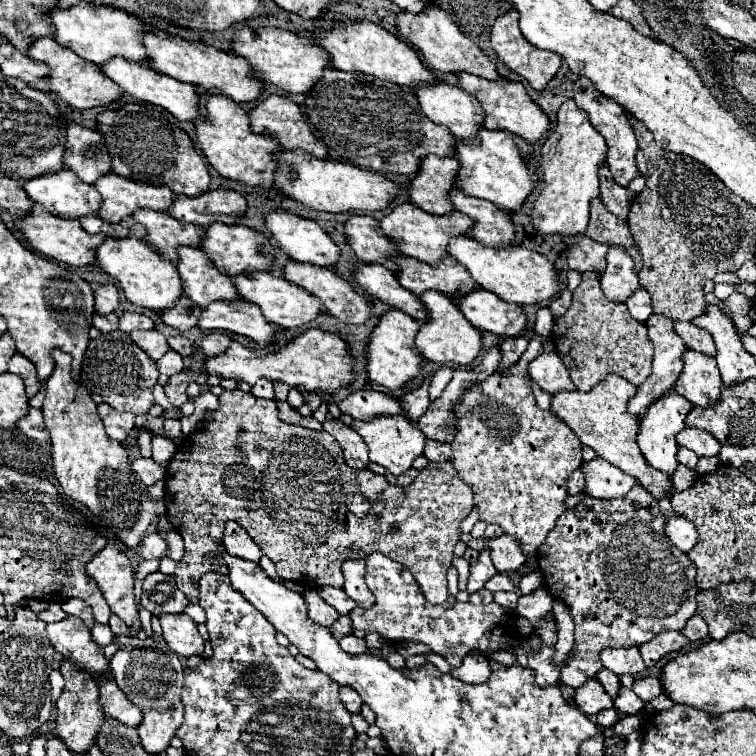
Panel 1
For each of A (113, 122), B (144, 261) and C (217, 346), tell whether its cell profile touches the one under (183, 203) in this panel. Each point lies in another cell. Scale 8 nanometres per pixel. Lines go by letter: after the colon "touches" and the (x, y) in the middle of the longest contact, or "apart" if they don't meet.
A: touches (191, 196)
B: apart
C: apart

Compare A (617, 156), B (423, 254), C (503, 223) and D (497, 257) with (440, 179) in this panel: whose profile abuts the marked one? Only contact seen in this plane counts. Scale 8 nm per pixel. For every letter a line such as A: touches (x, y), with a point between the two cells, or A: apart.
A: apart
B: touches (431, 212)
C: touches (451, 199)
D: apart

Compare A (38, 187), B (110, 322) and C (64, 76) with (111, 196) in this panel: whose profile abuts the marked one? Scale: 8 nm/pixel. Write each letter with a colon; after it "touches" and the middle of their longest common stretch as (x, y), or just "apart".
A: touches (100, 195)
B: apart
C: apart

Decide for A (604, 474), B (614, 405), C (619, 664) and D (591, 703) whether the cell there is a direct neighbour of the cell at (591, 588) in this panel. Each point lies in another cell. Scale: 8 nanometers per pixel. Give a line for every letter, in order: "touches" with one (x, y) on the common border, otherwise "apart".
A: touches (613, 497)
B: touches (648, 491)
C: touches (613, 648)
D: touches (584, 682)

